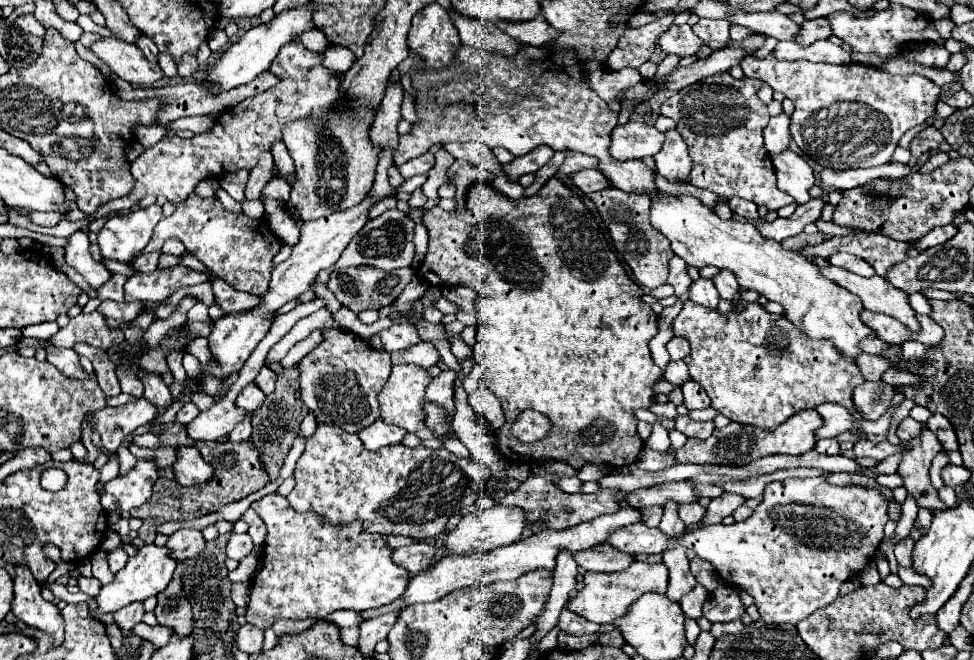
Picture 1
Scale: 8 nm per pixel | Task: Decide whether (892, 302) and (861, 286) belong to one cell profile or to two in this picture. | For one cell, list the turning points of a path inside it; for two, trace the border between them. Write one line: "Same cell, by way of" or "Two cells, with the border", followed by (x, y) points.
Same cell, by way of (878, 291)

